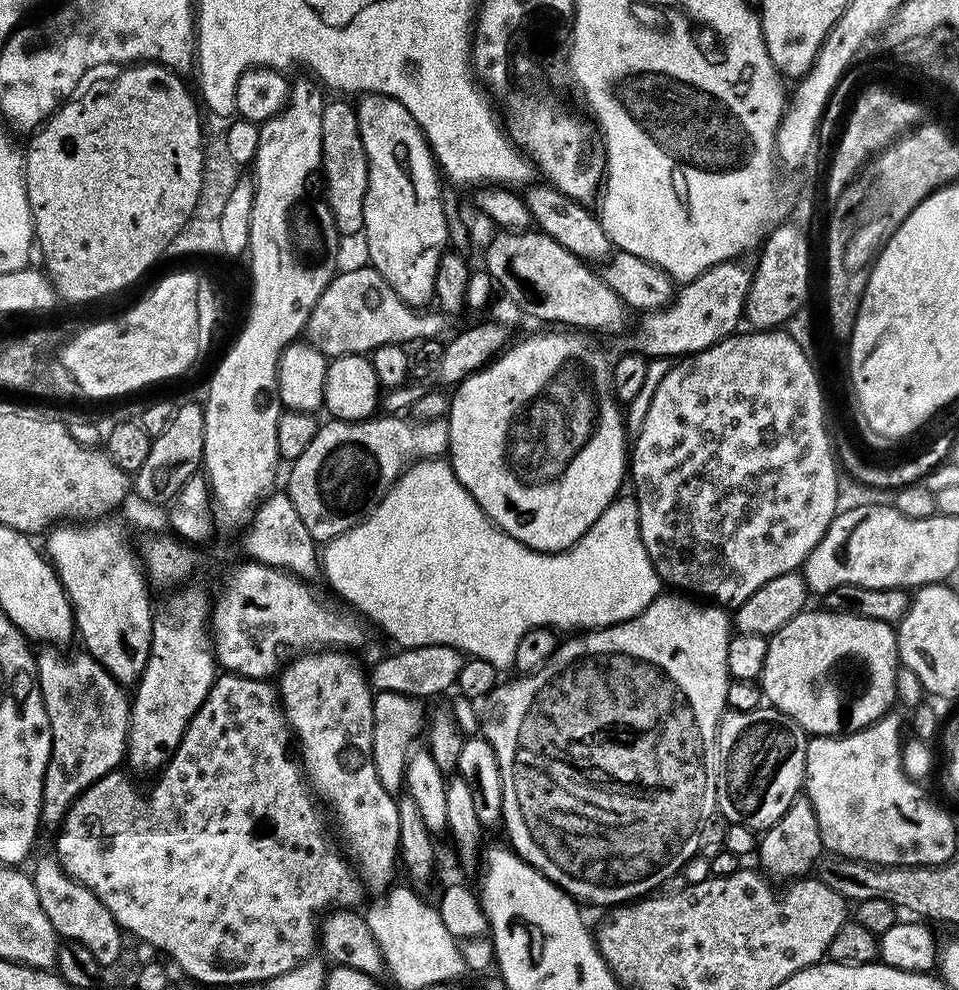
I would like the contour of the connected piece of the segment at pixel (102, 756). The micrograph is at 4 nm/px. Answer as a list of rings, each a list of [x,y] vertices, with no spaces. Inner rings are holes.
[[[40,650],[36,657],[36,681],[46,706],[46,718],[50,718],[52,731],[52,753],[44,775],[42,790],[42,810],[40,819],[45,825],[59,825],[68,812],[68,808],[98,778],[107,772],[117,771],[121,767],[128,750],[128,714],[130,696],[125,685],[108,673],[91,654],[83,650],[64,652],[60,650]]]

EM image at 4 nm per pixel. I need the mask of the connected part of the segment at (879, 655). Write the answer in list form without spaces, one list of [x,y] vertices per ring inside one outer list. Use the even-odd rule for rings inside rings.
[[[805,610],[798,613],[794,618],[790,618],[790,622],[786,622],[786,626],[782,626],[782,630],[778,630],[768,637],[766,666],[758,681],[762,689],[763,699],[771,707],[778,709],[782,714],[786,714],[794,722],[798,722],[798,726],[802,726],[804,731],[812,736],[839,736],[857,732],[860,728],[869,728],[875,720],[881,720],[883,716],[889,715],[891,708],[888,707],[897,703],[895,678],[902,665],[900,663],[900,651],[896,645],[896,628],[886,622],[874,622],[874,618],[858,618],[854,614],[838,614],[827,610],[812,611]]]

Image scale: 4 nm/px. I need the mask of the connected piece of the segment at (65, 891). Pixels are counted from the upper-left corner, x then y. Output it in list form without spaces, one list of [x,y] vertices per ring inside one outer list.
[[[55,855],[35,857],[36,869],[30,872],[34,889],[38,892],[39,905],[42,906],[43,913],[50,918],[50,923],[54,926],[57,935],[64,940],[82,942],[82,946],[88,947],[98,958],[101,969],[108,970],[111,964],[116,964],[120,960],[120,955],[124,952],[125,933],[122,931],[119,922],[102,906],[102,902],[86,886],[82,886],[73,876],[64,873]]]

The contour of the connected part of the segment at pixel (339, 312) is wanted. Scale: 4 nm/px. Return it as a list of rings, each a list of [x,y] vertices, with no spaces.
[[[363,267],[352,268],[349,272],[337,271],[334,279],[326,286],[326,290],[322,290],[322,294],[308,318],[307,343],[314,345],[323,356],[335,358],[370,354],[375,348],[381,348],[387,344],[412,346],[421,340],[435,340],[445,335],[443,332],[446,316],[443,311],[424,312],[428,310],[408,304],[388,285],[386,278],[382,278],[382,274],[377,268]]]

